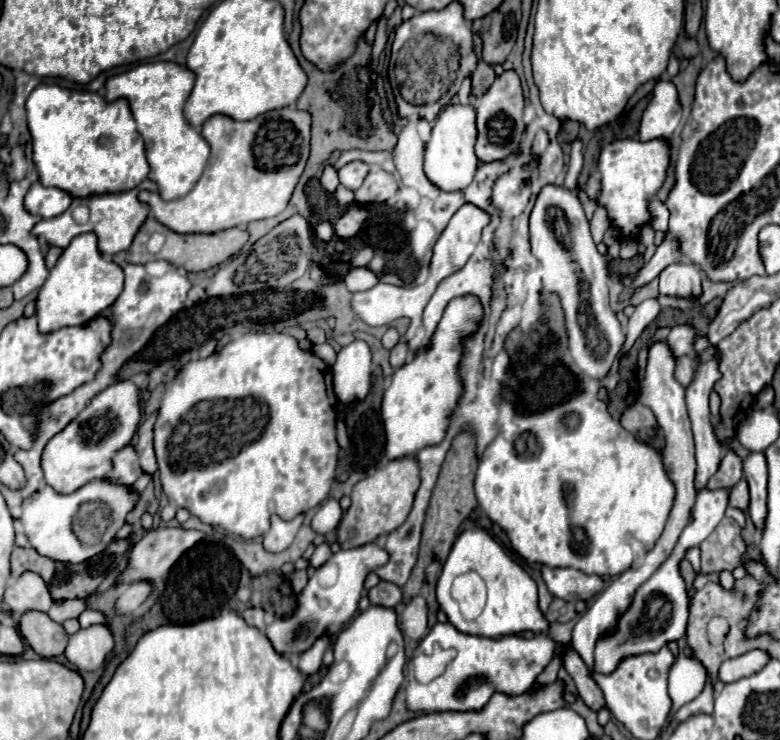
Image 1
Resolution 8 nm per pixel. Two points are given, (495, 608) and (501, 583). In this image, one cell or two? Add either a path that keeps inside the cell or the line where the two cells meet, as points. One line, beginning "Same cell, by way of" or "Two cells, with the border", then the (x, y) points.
Same cell, by way of (498, 596)

